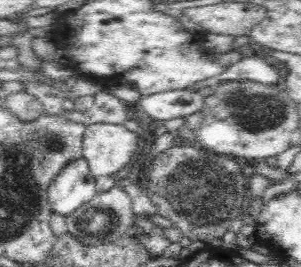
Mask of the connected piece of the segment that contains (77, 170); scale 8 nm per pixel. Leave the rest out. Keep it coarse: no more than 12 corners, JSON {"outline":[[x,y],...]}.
{"outline":[[81,156],[66,163],[47,190],[63,217],[88,202],[96,178]]}

